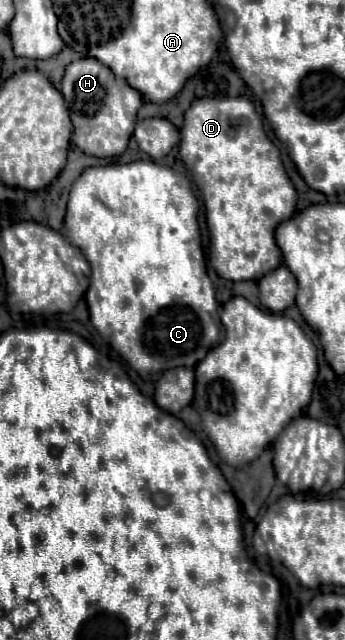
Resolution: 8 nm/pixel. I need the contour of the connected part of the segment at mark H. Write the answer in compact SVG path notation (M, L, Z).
M84 57L72 61L66 67L62 79L62 95L70 109L70 119L74 123L72 141L74 145L92 157L116 157L128 147L128 139L134 133L136 111L142 105L138 91L116 79L116 75L94 57Z

